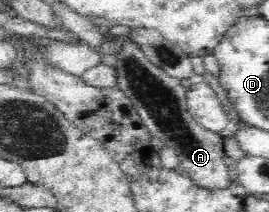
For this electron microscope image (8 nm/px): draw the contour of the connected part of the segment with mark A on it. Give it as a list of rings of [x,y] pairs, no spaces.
[[[126,36],[121,44],[121,51],[113,55],[116,87],[135,105],[153,142],[173,148],[179,157],[178,169],[199,188],[215,190],[231,184],[228,166],[223,161],[225,139],[218,132],[202,127],[188,111],[186,94],[189,88],[183,87],[180,80],[149,61],[139,43]]]

